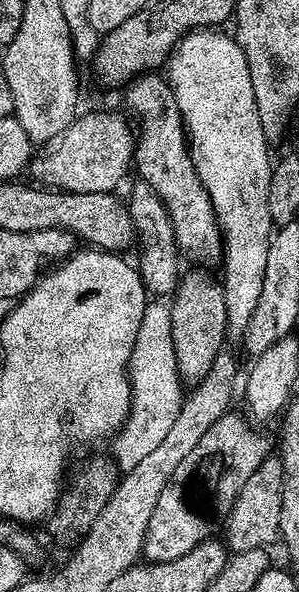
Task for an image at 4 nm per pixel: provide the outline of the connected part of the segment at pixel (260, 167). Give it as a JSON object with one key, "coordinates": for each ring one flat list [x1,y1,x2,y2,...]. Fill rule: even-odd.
{"coordinates":[[194,30,185,33,181,37,176,48,167,61,167,79,169,87,173,89,173,101,177,103,177,112,181,115,185,125,187,139,189,141,189,156,193,160,193,165,197,171,197,176,201,179,201,185,207,190,207,194,213,203,213,209,217,215,217,221,221,227,223,237,223,287,225,289,225,310,227,312,227,332,230,337,244,337,247,322,251,320,251,314,255,310,255,302,259,300,259,293,263,290,263,270,267,270,267,250,269,249,269,240,274,234,275,225,271,214,267,210,267,186,271,182,271,159,269,160,270,141,266,140,263,134,263,122,259,122,259,106,255,106,255,90,251,86,251,70,247,66,245,51,237,43,232,35,229,36,225,30]]}

